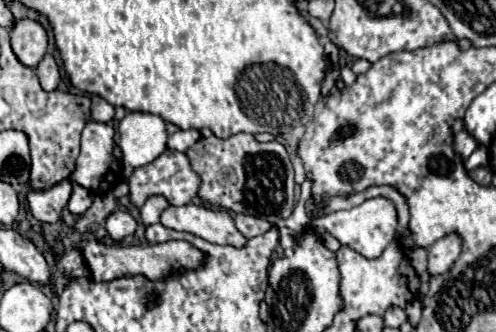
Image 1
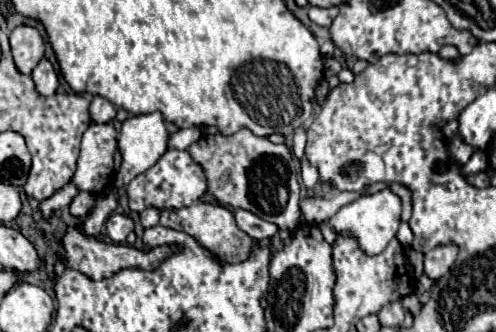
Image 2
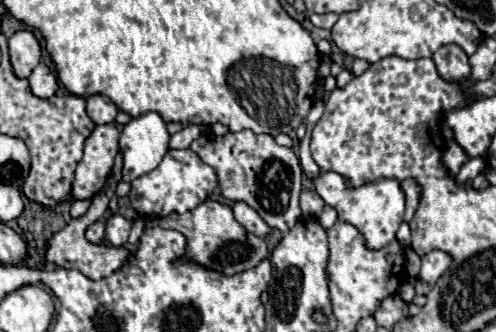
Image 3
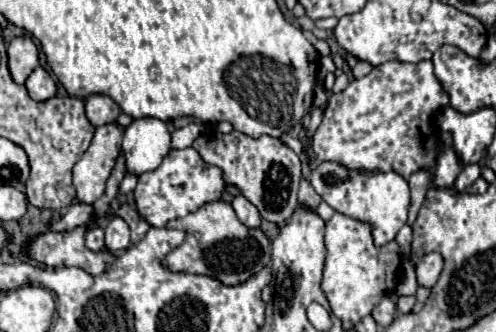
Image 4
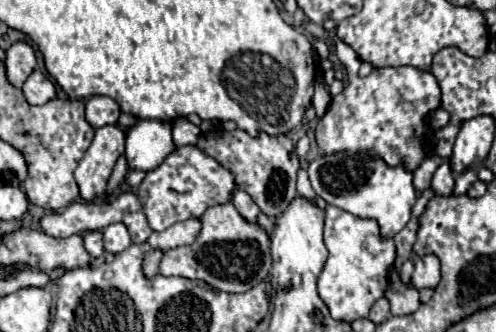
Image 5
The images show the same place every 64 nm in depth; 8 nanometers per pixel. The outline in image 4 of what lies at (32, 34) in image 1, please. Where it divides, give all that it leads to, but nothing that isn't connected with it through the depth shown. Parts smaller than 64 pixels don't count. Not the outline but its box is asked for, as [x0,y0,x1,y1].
[8,36,38,84]

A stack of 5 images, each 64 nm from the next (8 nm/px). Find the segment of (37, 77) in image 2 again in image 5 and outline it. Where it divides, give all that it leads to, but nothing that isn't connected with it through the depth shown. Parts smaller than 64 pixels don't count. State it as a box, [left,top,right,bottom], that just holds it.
[22,70,56,104]

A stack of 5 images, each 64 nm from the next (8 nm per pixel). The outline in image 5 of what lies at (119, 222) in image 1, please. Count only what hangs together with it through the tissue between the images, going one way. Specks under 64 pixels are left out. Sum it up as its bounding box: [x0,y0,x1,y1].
[104,222,130,254]

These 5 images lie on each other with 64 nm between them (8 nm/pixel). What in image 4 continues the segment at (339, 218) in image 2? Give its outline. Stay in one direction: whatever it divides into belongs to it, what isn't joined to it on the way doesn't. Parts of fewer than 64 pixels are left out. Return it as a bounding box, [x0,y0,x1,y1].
[310,162,410,246]

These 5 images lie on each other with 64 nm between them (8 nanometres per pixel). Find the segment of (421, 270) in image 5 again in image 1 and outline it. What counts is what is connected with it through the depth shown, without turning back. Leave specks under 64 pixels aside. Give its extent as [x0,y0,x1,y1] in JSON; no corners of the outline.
[428,232,462,276]

